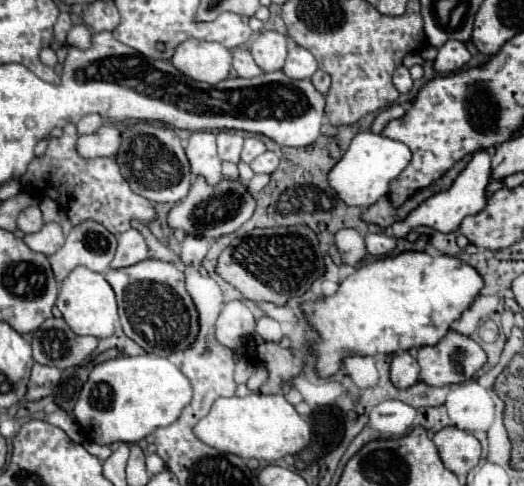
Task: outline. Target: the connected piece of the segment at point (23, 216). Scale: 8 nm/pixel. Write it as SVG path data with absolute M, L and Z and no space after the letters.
M27 207L19 213L17 217L17 227L29 235L29 233L37 233L43 227L43 219L41 219L41 211L39 207Z

